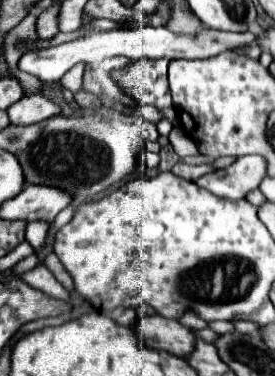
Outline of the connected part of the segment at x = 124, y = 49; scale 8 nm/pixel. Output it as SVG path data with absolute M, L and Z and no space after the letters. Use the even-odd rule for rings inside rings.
M141 26L137 30L109 30L109 32L91 32L85 34L83 38L77 38L73 42L65 42L53 48L45 48L45 50L35 50L35 52L27 52L19 58L17 66L21 72L27 72L35 78L39 78L41 82L59 82L75 64L79 62L99 62L111 56L127 56L133 60L141 60L141 58L211 58L217 56L221 52L227 50L237 50L243 46L249 46L255 42L255 34L251 32L243 32L243 34L235 34L235 32L219 32L219 30L211 30L211 28L203 28L197 34L177 34L171 32L169 28L153 28L153 26Z

